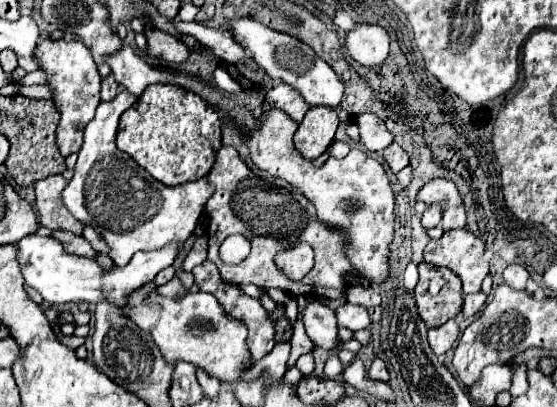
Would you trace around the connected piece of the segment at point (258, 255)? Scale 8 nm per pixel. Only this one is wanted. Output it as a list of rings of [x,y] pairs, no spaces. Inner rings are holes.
[[[220,148],[216,154],[216,162],[208,174],[208,182],[216,188],[216,194],[208,200],[206,212],[210,216],[210,226],[208,226],[208,260],[212,260],[218,270],[222,280],[234,282],[234,284],[254,284],[260,290],[268,288],[278,288],[296,296],[310,294],[310,296],[322,296],[322,298],[344,298],[346,294],[346,282],[344,276],[352,272],[352,266],[344,254],[344,242],[346,234],[334,228],[326,228],[316,220],[316,210],[314,204],[300,192],[288,192],[284,188],[268,184],[264,178],[256,176],[238,156],[236,148]],[[230,234],[244,234],[252,242],[252,252],[250,256],[238,264],[238,266],[226,266],[220,256],[218,248],[224,238]],[[294,242],[308,242],[314,250],[314,268],[308,272],[308,276],[300,282],[288,280],[274,264],[274,256],[280,252],[284,246],[292,246]]]

